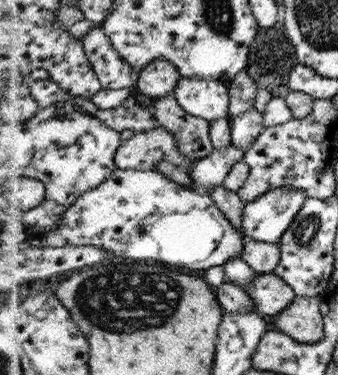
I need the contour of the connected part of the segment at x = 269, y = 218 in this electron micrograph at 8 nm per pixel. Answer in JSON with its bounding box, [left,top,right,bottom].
[245,187,307,244]

